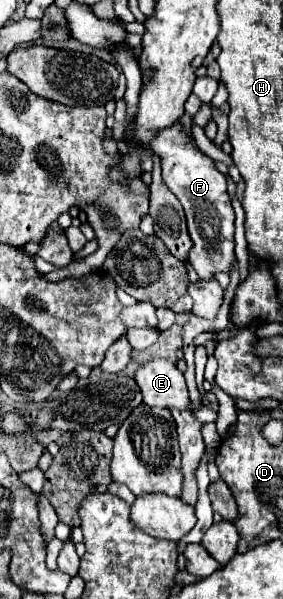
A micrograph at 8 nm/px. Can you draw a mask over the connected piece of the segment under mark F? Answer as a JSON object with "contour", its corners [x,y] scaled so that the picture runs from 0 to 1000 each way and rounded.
{"contour":[[[633,202],[590,215],[562,215],[562,222],[527,235],[527,249],[569,265],[576,302],[654,349],[668,392],[682,399],[682,416],[668,422],[682,449],[696,449],[703,462],[753,462],[767,452],[809,456],[830,412],[830,352],[802,326],[795,295],[760,282],[753,265],[703,252],[689,232],[647,219]]]}

